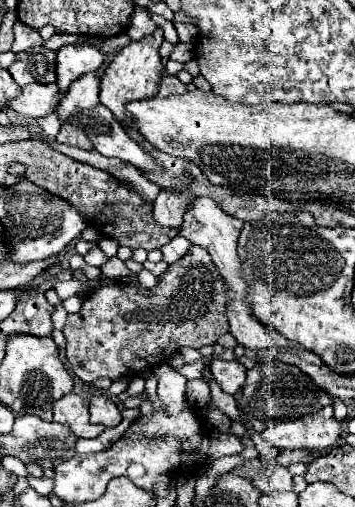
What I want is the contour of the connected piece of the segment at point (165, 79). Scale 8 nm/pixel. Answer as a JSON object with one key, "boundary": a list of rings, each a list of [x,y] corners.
{"boundary":[[[163,75],[157,95],[167,97],[167,95],[179,95],[179,93],[185,93],[185,91],[187,91],[187,87],[175,75]]]}

